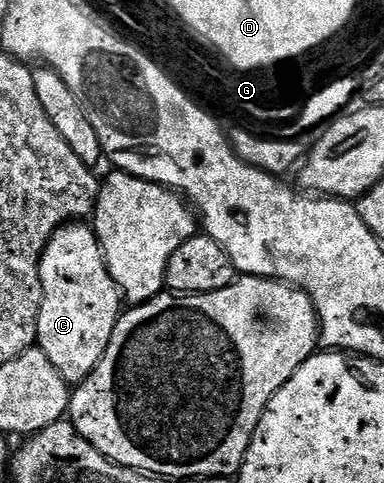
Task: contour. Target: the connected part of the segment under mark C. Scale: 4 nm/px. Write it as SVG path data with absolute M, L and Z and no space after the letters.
M74 221L59 227L41 254L39 277L41 278L41 308L36 346L40 347L43 353L47 353L47 361L51 361L55 369L59 369L66 383L76 385L93 372L95 365L99 365L111 341L111 333L123 314L121 293L117 290L111 273L105 268L103 249L92 226Z

